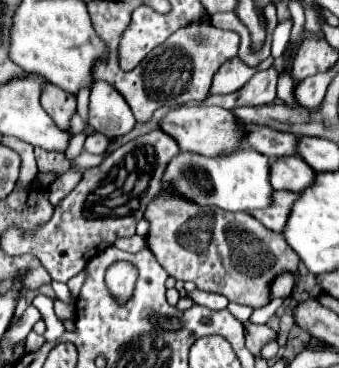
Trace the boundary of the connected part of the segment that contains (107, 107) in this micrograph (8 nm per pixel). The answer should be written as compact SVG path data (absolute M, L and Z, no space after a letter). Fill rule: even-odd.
M97 81L91 89L91 103L89 103L89 125L107 135L109 139L115 139L119 135L129 133L135 127L135 117L125 101L125 97L115 91L105 81Z

